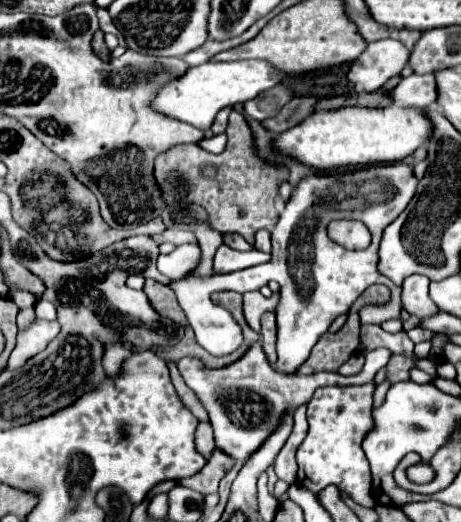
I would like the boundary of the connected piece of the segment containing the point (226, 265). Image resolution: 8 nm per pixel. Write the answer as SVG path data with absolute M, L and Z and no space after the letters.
M221 245L213 257L213 271L215 273L231 273L231 271L239 271L239 269L247 269L253 265L261 265L271 261L269 253L263 251L237 251L231 249L229 245Z

